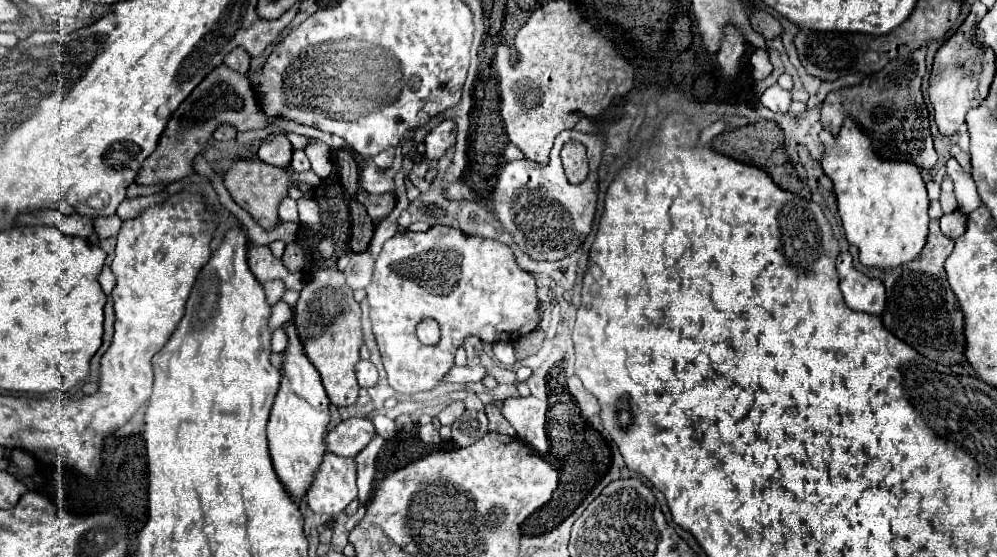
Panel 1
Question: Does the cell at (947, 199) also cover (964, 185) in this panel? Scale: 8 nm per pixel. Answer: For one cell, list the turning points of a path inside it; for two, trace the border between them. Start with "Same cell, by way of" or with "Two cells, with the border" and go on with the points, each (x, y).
Two cells, with the border (944, 173), (949, 175), (949, 177), (951, 177), (951, 179), (953, 180), (955, 195), (959, 204), (958, 210)

